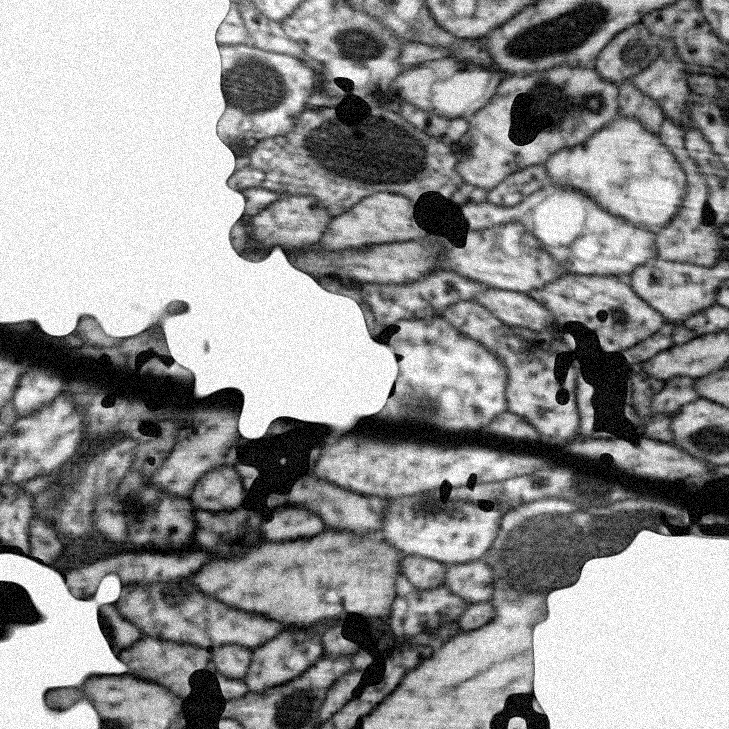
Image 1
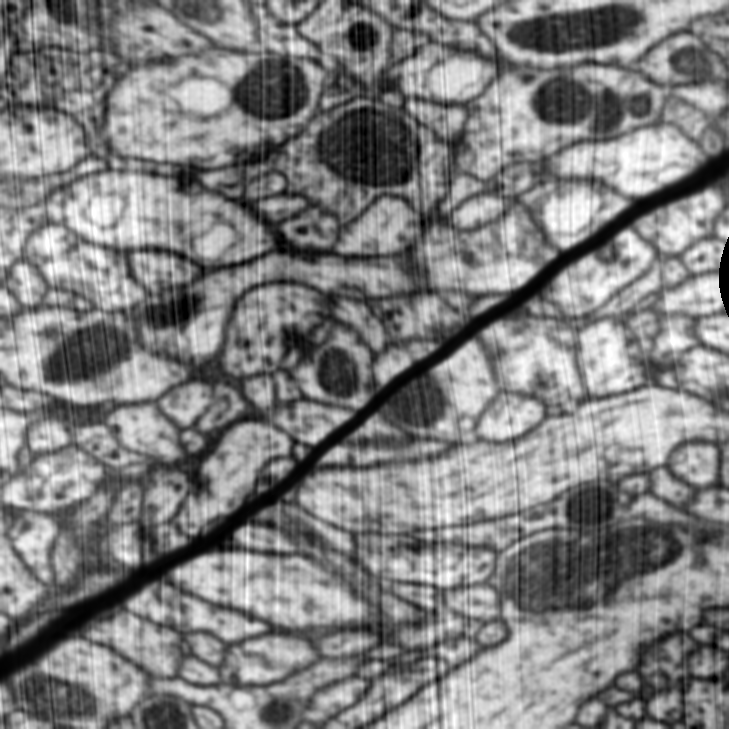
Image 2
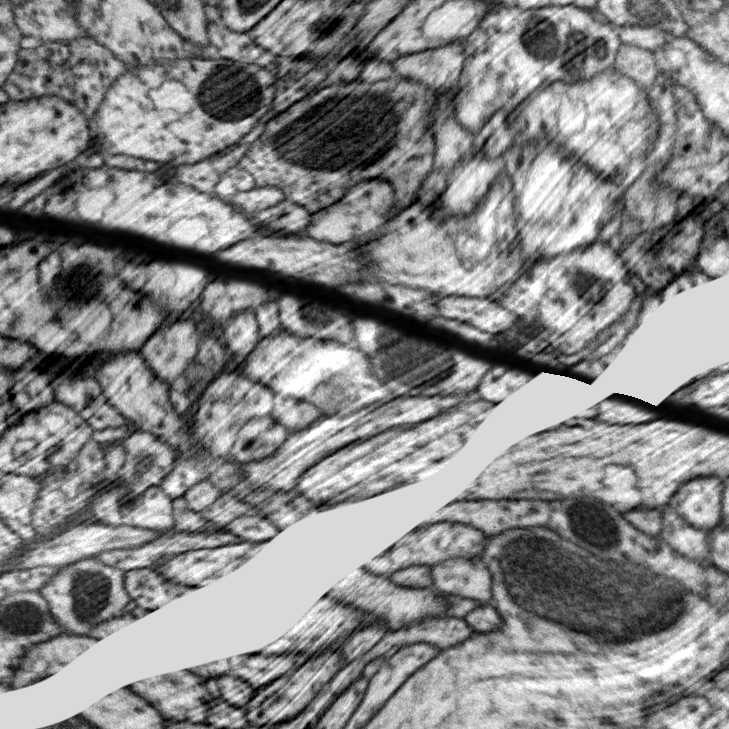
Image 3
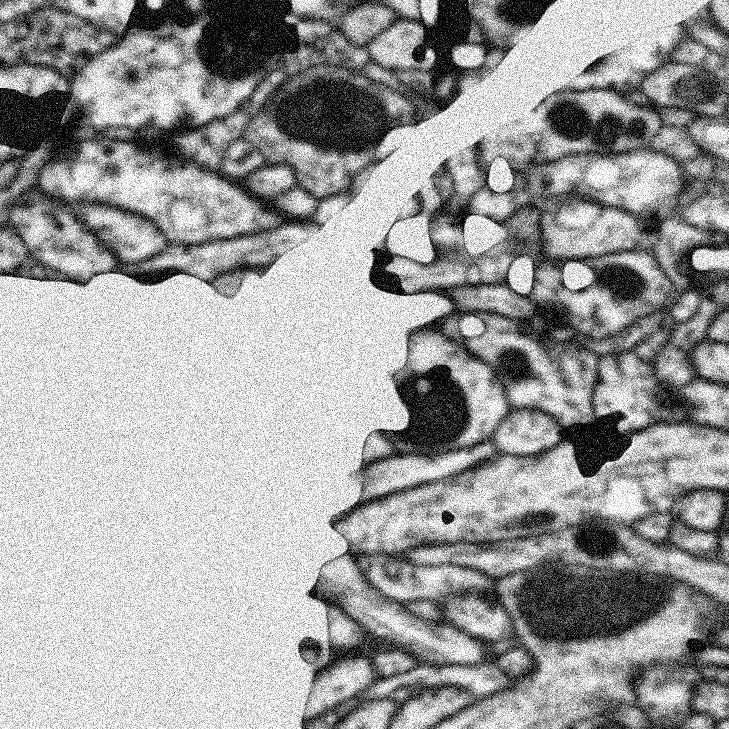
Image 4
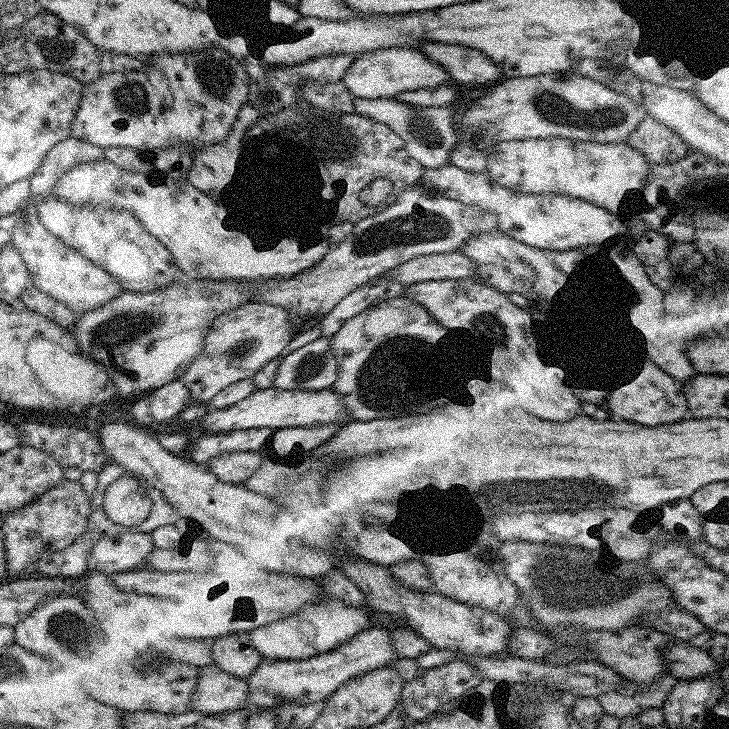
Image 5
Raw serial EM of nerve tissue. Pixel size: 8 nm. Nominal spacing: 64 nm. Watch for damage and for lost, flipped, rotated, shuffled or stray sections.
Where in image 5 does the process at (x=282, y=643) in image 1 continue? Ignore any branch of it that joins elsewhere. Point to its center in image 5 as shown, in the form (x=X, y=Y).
(x=303, y=683)

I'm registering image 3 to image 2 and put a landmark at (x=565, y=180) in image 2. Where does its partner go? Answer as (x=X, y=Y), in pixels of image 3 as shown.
(x=543, y=136)

